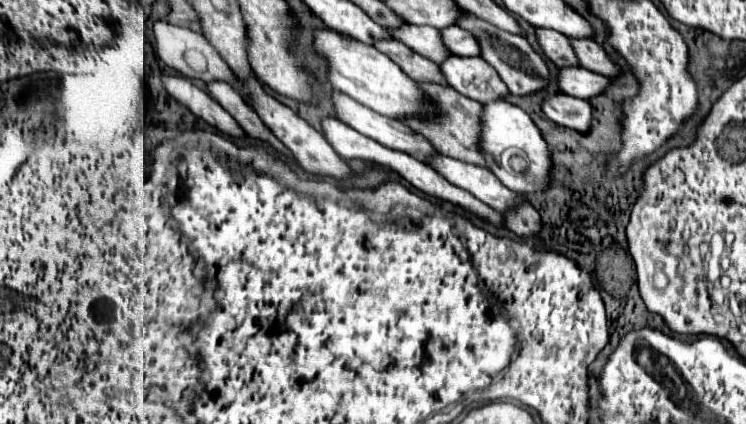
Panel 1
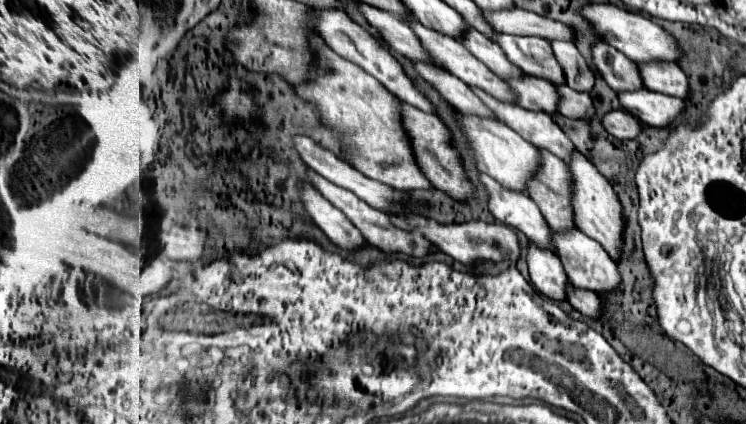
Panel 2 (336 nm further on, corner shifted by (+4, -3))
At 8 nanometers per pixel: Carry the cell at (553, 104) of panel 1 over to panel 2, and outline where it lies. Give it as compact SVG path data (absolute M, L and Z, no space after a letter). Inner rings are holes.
M612 110L606 116L602 116L602 126L608 130L608 134L620 140L636 138L640 132L640 122L624 110Z

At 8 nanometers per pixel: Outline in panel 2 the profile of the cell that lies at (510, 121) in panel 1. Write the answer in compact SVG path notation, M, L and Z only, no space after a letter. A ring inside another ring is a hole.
M572 150L566 158L564 158L566 166L570 168L570 204L574 210L574 222L576 226L590 238L594 238L596 242L600 242L604 246L604 250L612 256L612 260L616 260L620 256L620 246L622 246L622 228L624 228L624 220L622 220L622 206L614 194L614 188L608 184L608 180L594 168L594 164L582 156L578 150Z

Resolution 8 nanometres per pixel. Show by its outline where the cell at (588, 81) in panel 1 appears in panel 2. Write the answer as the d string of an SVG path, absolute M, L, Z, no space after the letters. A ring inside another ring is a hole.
M646 88L632 90L632 92L618 92L618 100L622 110L636 116L648 126L668 126L682 110L684 100L666 96L660 92L650 92Z

